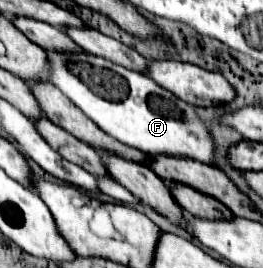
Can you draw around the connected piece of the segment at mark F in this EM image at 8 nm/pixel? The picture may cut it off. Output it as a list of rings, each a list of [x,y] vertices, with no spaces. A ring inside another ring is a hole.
[[[85,51],[45,53],[47,79],[101,131],[147,155],[183,155],[211,165],[211,129],[207,129],[207,123],[195,115],[189,103],[179,101],[173,93],[167,93],[167,89],[159,89],[159,85],[155,85],[149,77],[143,77],[143,73],[129,71],[109,59]]]

